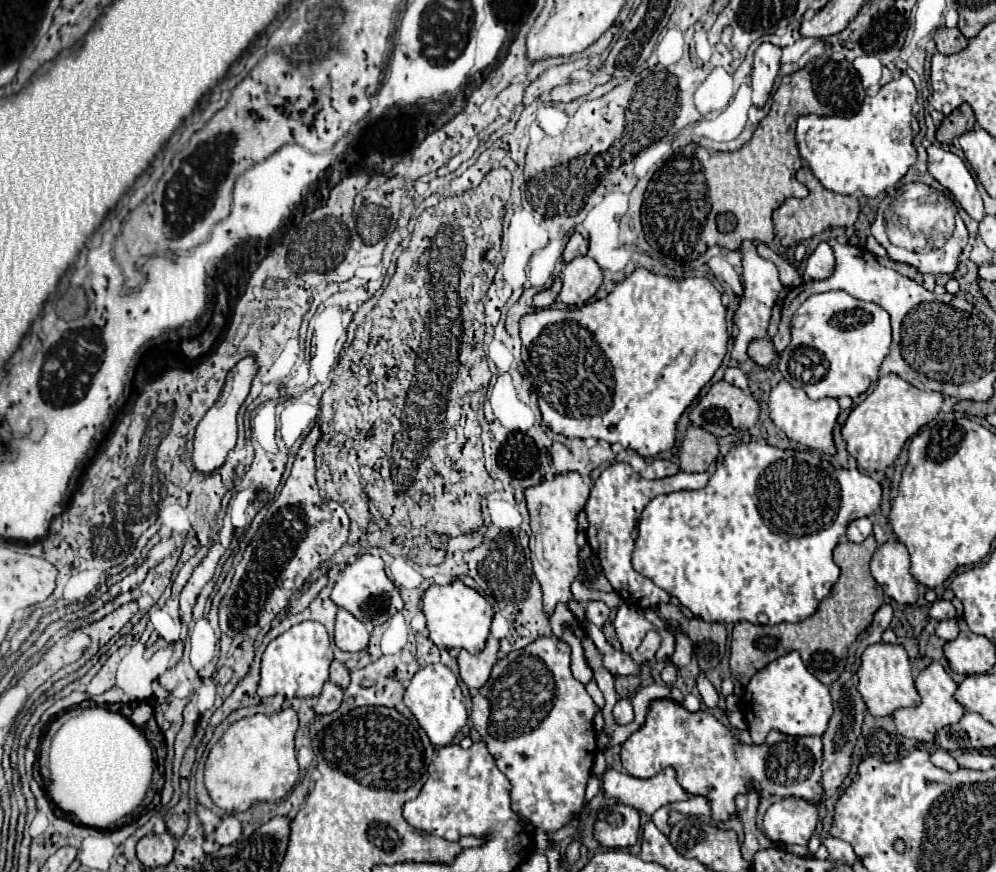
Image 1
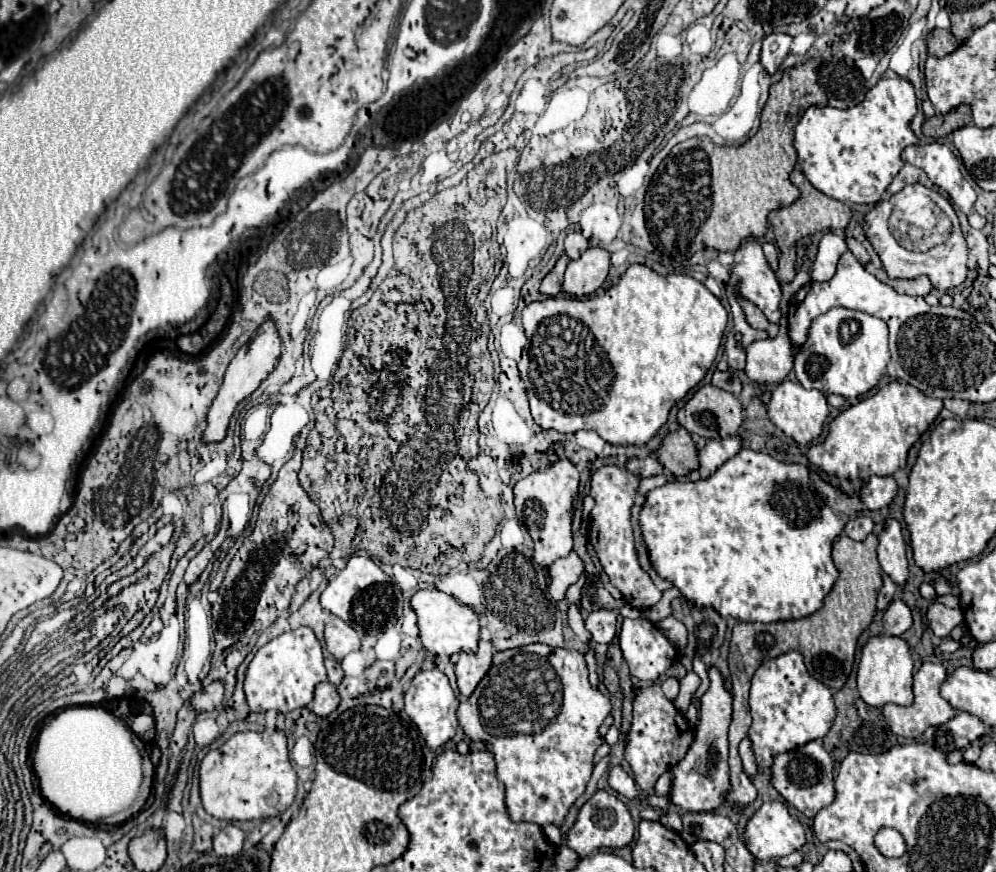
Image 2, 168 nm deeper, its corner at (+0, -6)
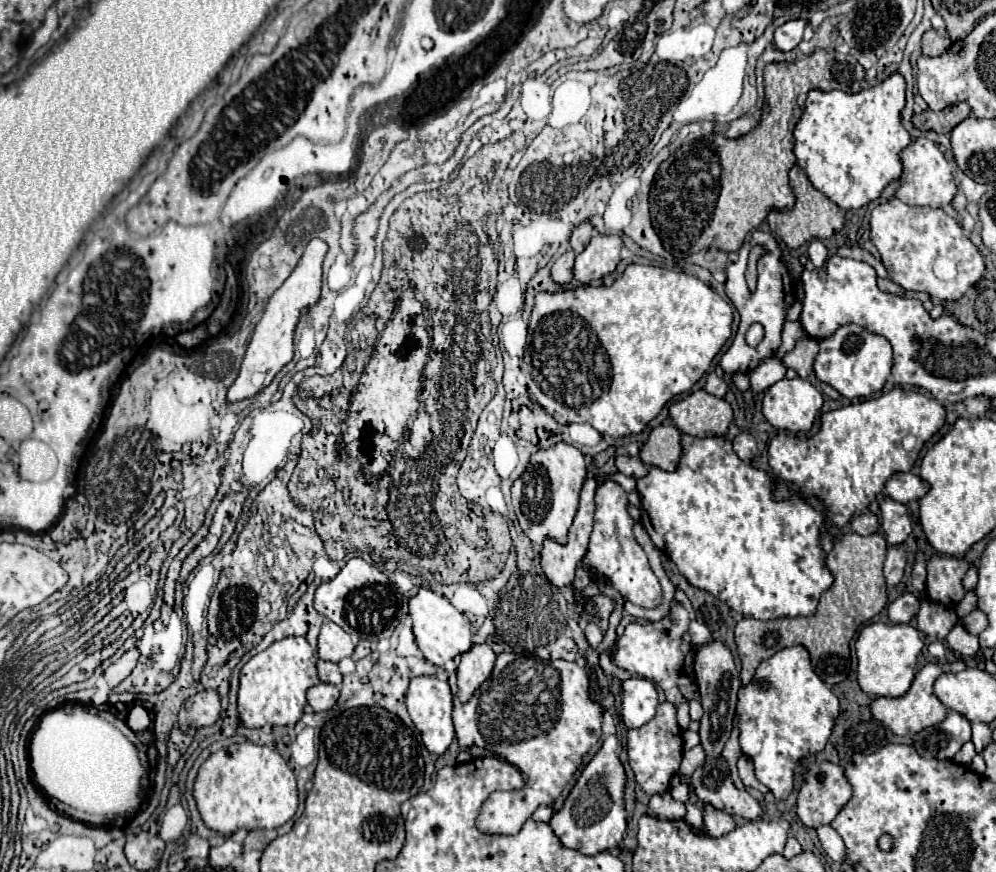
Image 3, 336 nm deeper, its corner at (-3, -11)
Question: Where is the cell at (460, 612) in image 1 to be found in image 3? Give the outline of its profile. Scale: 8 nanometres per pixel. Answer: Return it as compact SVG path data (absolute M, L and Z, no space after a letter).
M420 588L416 596L408 600L408 614L412 618L412 630L416 636L416 644L422 650L424 658L434 666L444 666L456 656L468 652L472 648L472 632L470 622L464 614L460 614L442 594L432 592L430 588Z

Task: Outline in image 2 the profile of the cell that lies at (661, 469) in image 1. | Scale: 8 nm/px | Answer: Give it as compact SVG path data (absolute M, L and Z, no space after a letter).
M647 457L643 461L629 463L629 471L637 473L639 477L651 477L651 475L661 475L663 473L663 465L655 457Z

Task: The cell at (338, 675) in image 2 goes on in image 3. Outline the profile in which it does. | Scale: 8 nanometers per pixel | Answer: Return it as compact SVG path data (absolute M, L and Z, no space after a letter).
M318 660L316 670L318 670L320 682L328 682L328 684L336 684L336 686L342 682L342 674L340 674L340 670L338 670L338 666L334 662Z

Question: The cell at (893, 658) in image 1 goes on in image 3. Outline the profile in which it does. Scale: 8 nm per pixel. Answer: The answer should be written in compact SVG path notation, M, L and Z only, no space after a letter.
M872 622L862 628L856 640L856 656L858 656L858 678L860 688L870 696L890 696L898 698L908 692L914 674L916 674L916 658L922 650L924 642L920 632L912 624L892 624L892 622Z

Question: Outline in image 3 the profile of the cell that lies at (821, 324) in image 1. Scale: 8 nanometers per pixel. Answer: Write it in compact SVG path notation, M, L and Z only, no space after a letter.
M846 324L834 336L820 342L820 352L814 362L814 372L818 380L828 382L842 396L848 398L868 398L882 390L892 368L892 348L882 336L866 332L862 326Z

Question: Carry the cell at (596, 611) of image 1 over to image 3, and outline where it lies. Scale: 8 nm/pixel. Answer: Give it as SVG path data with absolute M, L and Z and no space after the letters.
M588 624L586 630L584 630L584 634L586 634L588 644L590 644L592 648L598 648L598 644L602 642L602 632L600 632L600 628L598 628L596 624Z

